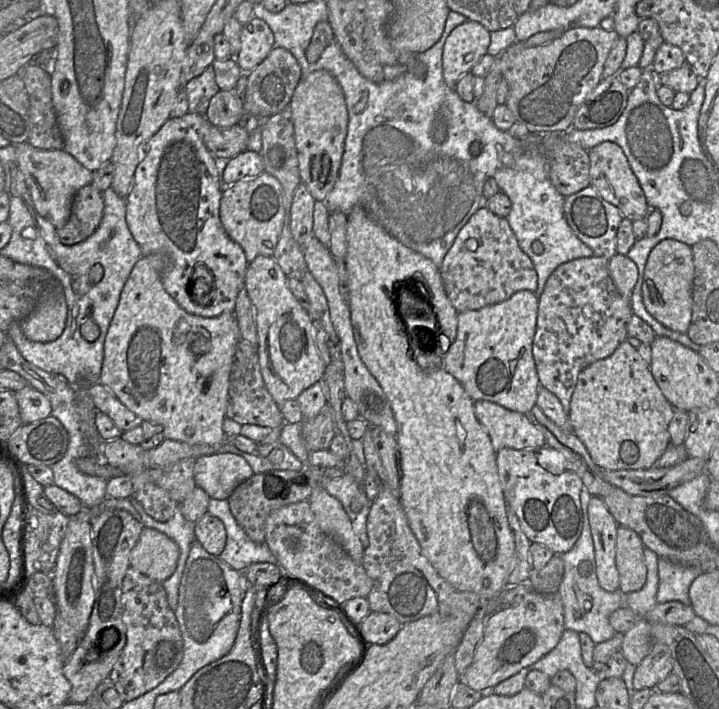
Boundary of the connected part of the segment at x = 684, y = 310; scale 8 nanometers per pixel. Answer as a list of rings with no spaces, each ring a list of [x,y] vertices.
[[[663,239],[650,251],[643,273],[642,300],[647,312],[664,327],[686,333],[691,320],[694,266],[692,249],[674,239]]]

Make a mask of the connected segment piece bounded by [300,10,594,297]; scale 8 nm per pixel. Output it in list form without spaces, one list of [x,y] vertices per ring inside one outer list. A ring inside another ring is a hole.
[[[449,11],[445,27],[440,39],[428,50],[415,53],[417,59],[420,60],[425,66],[424,75],[416,75],[413,72],[406,71],[394,80],[383,80],[380,83],[375,83],[364,77],[355,67],[355,65],[346,57],[342,51],[338,42],[334,39],[321,53],[318,60],[315,63],[305,62],[303,66],[300,66],[302,76],[307,75],[317,70],[328,71],[340,85],[345,103],[348,111],[348,128],[347,135],[344,142],[344,152],[342,156],[341,165],[338,172],[338,178],[333,186],[332,190],[328,193],[325,203],[328,207],[329,213],[333,211],[339,211],[348,214],[353,208],[361,207],[365,211],[366,215],[375,222],[378,226],[386,230],[389,234],[395,237],[405,246],[421,253],[427,258],[431,259],[438,267],[443,262],[443,259],[447,251],[452,246],[458,232],[469,220],[469,218],[475,213],[482,205],[484,205],[483,188],[484,183],[488,178],[494,178],[500,188],[500,191],[504,192],[511,201],[511,210],[506,216],[511,229],[513,230],[521,249],[529,256],[532,260],[535,270],[538,276],[538,286],[534,293],[539,297],[544,290],[545,283],[550,274],[561,264],[569,262],[571,260],[583,257],[592,257],[594,252],[579,240],[569,227],[565,215],[564,215],[564,200],[565,197],[561,195],[557,189],[553,186],[549,178],[549,161],[548,158],[542,154],[538,149],[526,149],[521,141],[520,136],[528,135],[530,132],[528,129],[521,124],[514,124],[508,131],[499,130],[493,123],[492,119],[485,116],[479,111],[474,102],[463,101],[455,89],[450,88],[444,81],[442,74],[442,53],[446,39],[448,38],[451,31],[458,25],[467,21],[467,18],[460,13]],[[442,105],[446,105],[451,112],[451,119],[448,124],[448,134],[444,142],[438,143],[431,136],[431,127],[433,120]],[[474,141],[479,141],[481,144],[480,154],[474,156],[470,153],[470,144]],[[534,241],[540,241],[543,245],[543,251],[541,254],[536,254],[532,250],[532,243]]]

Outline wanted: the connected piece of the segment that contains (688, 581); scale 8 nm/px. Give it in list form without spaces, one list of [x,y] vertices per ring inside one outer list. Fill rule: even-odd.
[[[659,558],[657,603],[679,601],[690,605],[689,588],[702,573],[697,567],[684,566],[667,558]]]

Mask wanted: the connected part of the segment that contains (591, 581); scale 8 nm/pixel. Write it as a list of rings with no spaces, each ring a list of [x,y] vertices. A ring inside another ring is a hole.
[[[583,486],[583,489],[580,493],[580,503],[581,503],[581,508],[583,513],[583,527],[581,531],[581,535],[570,551],[564,554],[554,554],[554,555],[561,555],[561,558],[564,562],[564,575],[558,590],[558,595],[563,605],[565,630],[573,630],[578,633],[581,633],[581,632],[587,633],[595,644],[599,644],[601,642],[611,639],[615,635],[616,631],[610,625],[609,617],[615,610],[623,606],[624,594],[621,593],[619,590],[615,592],[608,592],[604,590],[598,582],[596,568],[595,568],[594,545],[593,545],[593,539],[592,539],[591,529],[590,529],[590,524],[588,519],[588,504],[592,497],[593,496],[590,495],[590,493]],[[581,562],[589,562],[591,564],[591,571],[589,575],[586,577],[581,576],[578,572],[578,566]],[[581,608],[585,608],[587,613],[585,613],[580,619],[577,619],[574,616],[574,612],[576,609],[581,609]]]

